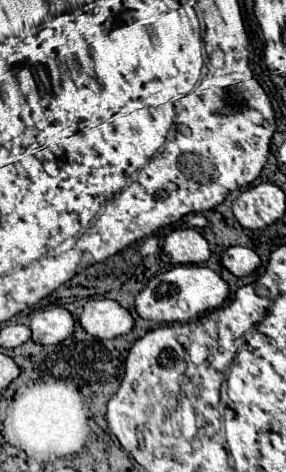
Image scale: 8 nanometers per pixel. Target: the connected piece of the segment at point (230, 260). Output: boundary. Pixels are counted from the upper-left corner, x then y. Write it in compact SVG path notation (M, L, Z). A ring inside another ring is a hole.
M230 247L222 255L222 265L236 277L250 275L260 265L260 255L248 247Z

